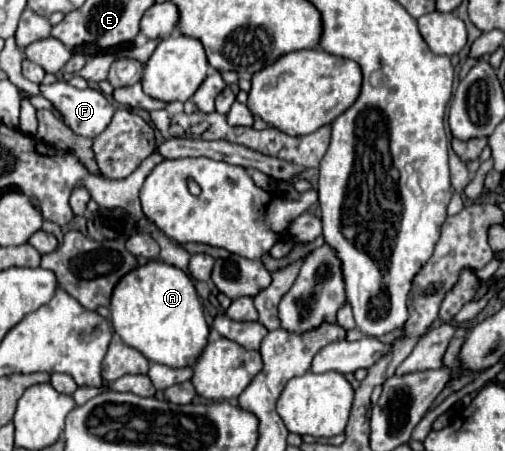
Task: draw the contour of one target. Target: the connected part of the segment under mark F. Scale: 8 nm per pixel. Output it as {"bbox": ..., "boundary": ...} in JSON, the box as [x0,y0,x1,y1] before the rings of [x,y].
{"bbox":[40,81,114,137],"boundary":[[[56,81],[52,85],[40,85],[40,95],[62,115],[66,127],[80,137],[98,137],[114,115],[114,107],[98,89],[88,87],[80,91],[66,81]]]}

